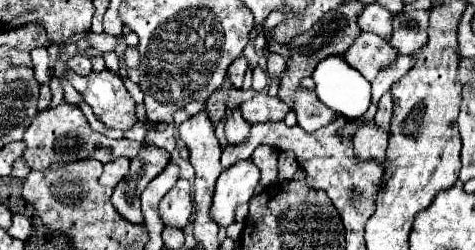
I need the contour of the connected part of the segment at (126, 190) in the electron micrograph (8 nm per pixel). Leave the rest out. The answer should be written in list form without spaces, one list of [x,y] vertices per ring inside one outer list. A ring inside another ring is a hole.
[[[145,142],[145,150],[137,158],[131,160],[129,174],[117,184],[111,204],[123,216],[127,222],[133,222],[135,226],[143,226],[143,214],[139,206],[139,196],[145,190],[147,182],[151,182],[169,162],[169,154],[161,148],[155,148]]]

